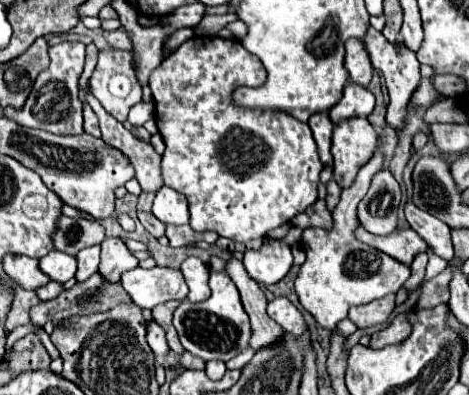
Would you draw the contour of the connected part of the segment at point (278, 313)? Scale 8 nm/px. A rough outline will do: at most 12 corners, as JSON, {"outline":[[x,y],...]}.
{"outline":[[275,298],[267,314],[291,336],[307,330],[303,314],[287,300]]}

